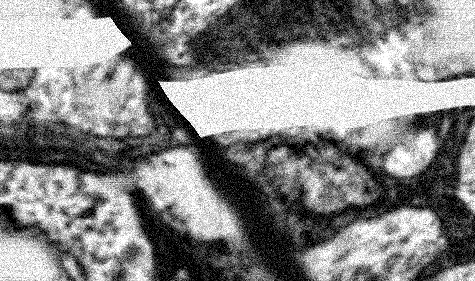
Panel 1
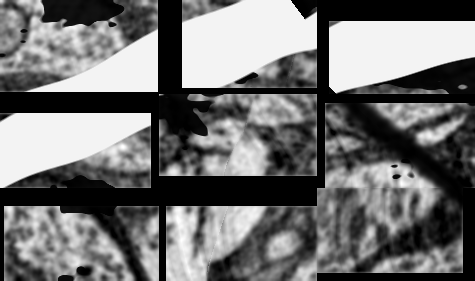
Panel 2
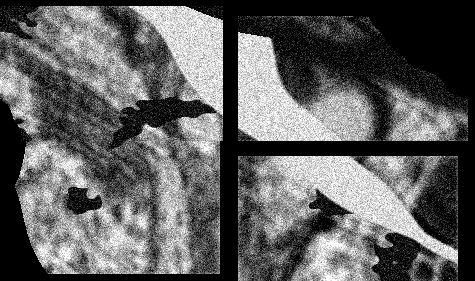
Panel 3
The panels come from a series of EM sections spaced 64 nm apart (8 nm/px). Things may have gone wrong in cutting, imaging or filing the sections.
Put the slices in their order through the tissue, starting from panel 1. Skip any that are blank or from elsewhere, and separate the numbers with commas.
1, 2, 3

